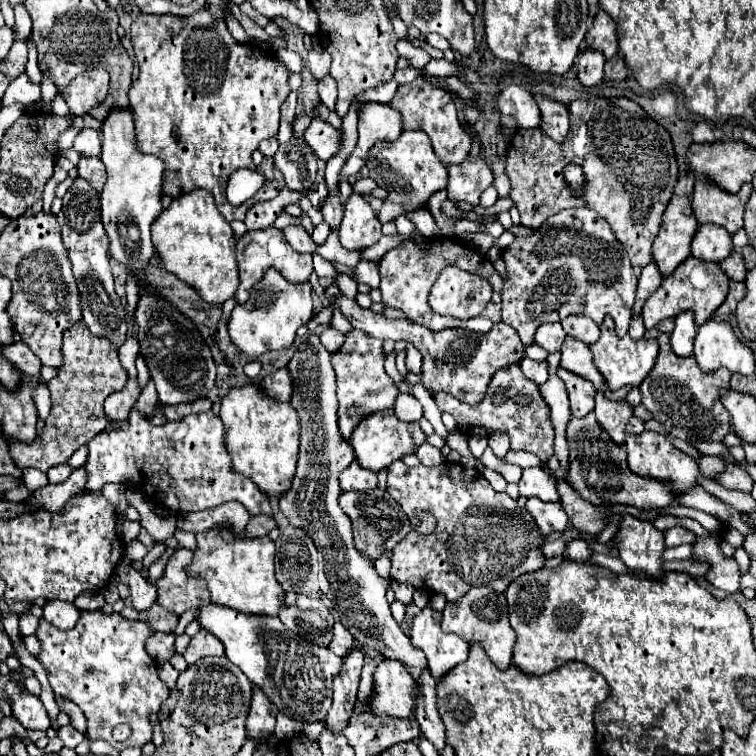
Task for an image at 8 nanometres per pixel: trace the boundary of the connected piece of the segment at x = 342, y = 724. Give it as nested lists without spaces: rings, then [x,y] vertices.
[[[360,650],[344,656],[344,666],[342,666],[342,674],[338,674],[338,678],[334,678],[334,696],[332,696],[332,706],[326,714],[326,728],[338,736],[344,732],[344,728],[348,726],[352,708],[354,708],[354,700],[356,700],[356,692],[358,692],[358,682],[360,682],[360,670],[364,664],[364,654]]]

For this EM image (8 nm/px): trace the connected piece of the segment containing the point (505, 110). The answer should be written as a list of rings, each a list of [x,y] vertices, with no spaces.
[[[506,86],[498,96],[498,110],[504,116],[512,116],[518,128],[538,128],[540,108],[530,92],[520,86]]]

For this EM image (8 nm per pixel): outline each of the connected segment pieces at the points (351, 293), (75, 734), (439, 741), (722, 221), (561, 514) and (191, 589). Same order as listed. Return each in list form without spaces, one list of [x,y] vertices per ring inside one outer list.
[[[340,274],[338,278],[336,278],[336,286],[342,290],[342,294],[346,296],[346,298],[356,298],[356,294],[358,294],[358,290],[356,290],[356,282],[348,276],[348,274]]]
[[[66,724],[66,726],[60,726],[60,730],[58,730],[58,738],[64,742],[64,746],[68,746],[68,748],[76,748],[76,746],[84,740],[84,734],[78,732],[78,730],[74,730],[72,724]]]
[[[426,670],[426,682],[422,682],[420,694],[418,694],[418,724],[422,728],[424,738],[428,738],[438,754],[442,754],[446,746],[446,728],[444,722],[438,714],[438,704],[436,704],[436,682],[430,678],[430,672]]]
[[[696,180],[692,210],[698,224],[716,224],[726,228],[728,234],[738,232],[742,228],[742,214],[750,192],[752,184],[744,184],[738,194],[726,194],[724,190],[718,190],[718,186]]]
[[[530,498],[526,502],[526,510],[530,512],[530,516],[534,516],[538,532],[542,536],[550,532],[564,532],[566,528],[570,528],[570,520],[560,502],[546,504],[546,502],[538,502],[538,498]]]
[[[180,548],[172,554],[170,562],[164,568],[164,574],[158,580],[148,578],[148,582],[158,592],[156,602],[162,608],[174,612],[176,616],[190,608],[210,604],[210,592],[206,582],[186,574],[186,566],[192,562],[192,556],[194,556],[192,550]]]

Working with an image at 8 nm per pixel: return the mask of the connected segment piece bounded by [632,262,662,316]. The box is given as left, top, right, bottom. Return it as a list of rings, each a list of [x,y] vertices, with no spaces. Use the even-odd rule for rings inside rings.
[[[650,262],[648,266],[642,268],[642,276],[638,278],[638,294],[636,294],[636,304],[632,310],[632,316],[638,316],[646,298],[658,290],[658,286],[662,284],[662,276],[658,272],[658,268],[654,266],[654,262]]]

